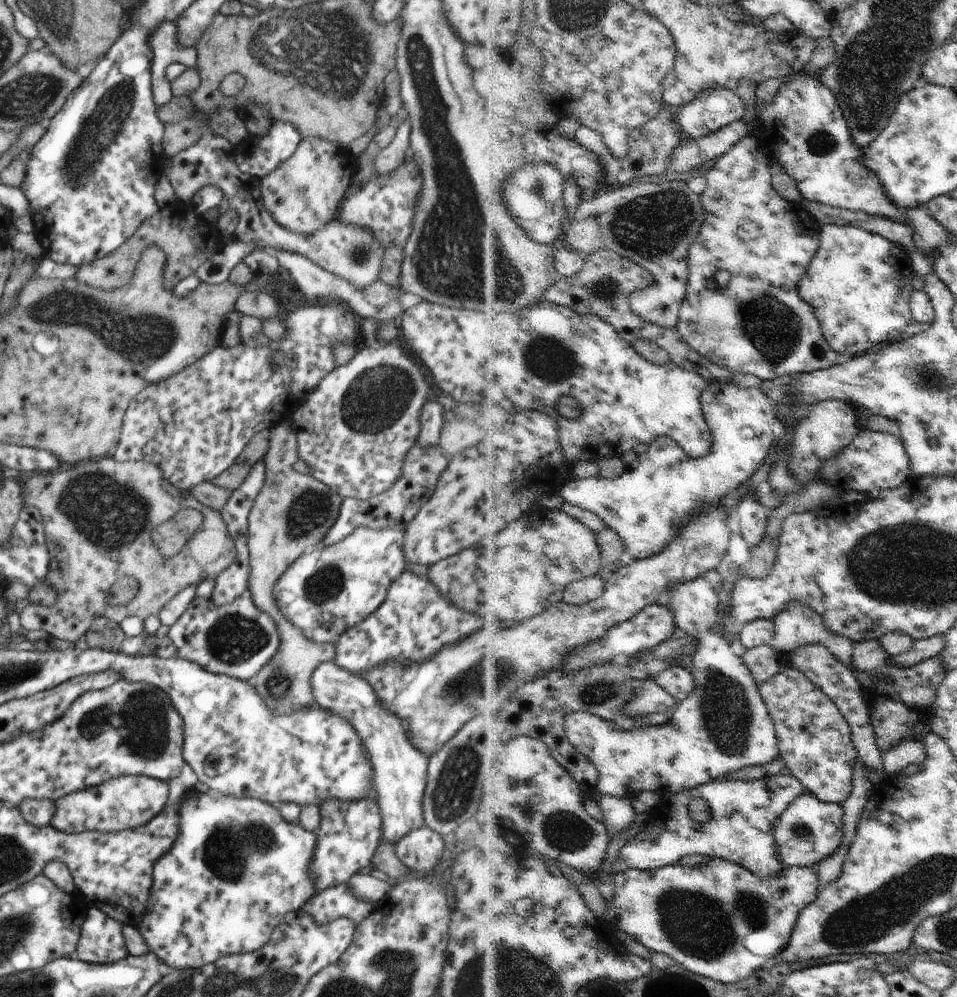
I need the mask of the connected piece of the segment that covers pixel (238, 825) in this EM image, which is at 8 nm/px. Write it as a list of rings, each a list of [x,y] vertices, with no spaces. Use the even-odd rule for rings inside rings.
[[[200,784],[196,788],[184,790],[189,799],[178,803],[180,813],[180,830],[175,845],[164,853],[153,866],[153,885],[149,894],[149,903],[142,921],[136,924],[143,936],[148,950],[152,951],[167,970],[195,969],[210,965],[220,957],[228,955],[253,953],[260,950],[268,942],[273,930],[284,920],[288,913],[302,909],[302,905],[315,894],[315,878],[311,871],[313,852],[317,843],[317,833],[305,830],[300,823],[289,823],[274,805],[258,799],[236,798],[211,792]]]

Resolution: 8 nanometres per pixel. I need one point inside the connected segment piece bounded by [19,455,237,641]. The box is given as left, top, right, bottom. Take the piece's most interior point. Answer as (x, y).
(99, 515)

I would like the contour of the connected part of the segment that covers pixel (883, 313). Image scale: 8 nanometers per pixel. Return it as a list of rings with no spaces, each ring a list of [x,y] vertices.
[[[828,224],[821,229],[823,245],[808,270],[800,290],[804,300],[815,307],[816,315],[823,324],[824,335],[844,359],[860,357],[880,347],[895,343],[902,338],[906,327],[912,324],[912,294],[916,280],[915,260],[900,245],[866,228]]]

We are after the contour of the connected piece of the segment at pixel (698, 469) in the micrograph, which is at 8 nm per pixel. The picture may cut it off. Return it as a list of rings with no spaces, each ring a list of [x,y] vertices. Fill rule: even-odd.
[[[722,382],[711,383],[710,388],[706,390],[703,394],[703,409],[705,410],[705,417],[707,418],[709,427],[713,432],[713,447],[711,448],[712,452],[708,454],[707,457],[694,458],[683,446],[675,439],[668,435],[662,435],[660,438],[657,438],[649,447],[648,451],[640,456],[629,465],[628,470],[624,473],[624,476],[619,479],[609,479],[602,475],[596,475],[589,479],[578,479],[568,482],[565,487],[561,490],[561,495],[563,498],[579,507],[590,510],[591,512],[598,515],[608,527],[614,527],[621,535],[622,538],[627,542],[627,550],[635,560],[650,558],[655,554],[661,553],[667,546],[670,541],[673,541],[678,535],[679,532],[683,529],[684,525],[689,525],[689,522],[692,519],[697,520],[697,516],[704,510],[707,509],[708,505],[721,505],[720,502],[730,494],[730,490],[738,488],[742,483],[746,482],[748,478],[754,476],[754,472],[758,471],[764,458],[770,454],[771,449],[776,446],[776,442],[779,437],[778,426],[779,417],[775,411],[776,406],[772,401],[768,399],[768,396],[764,394],[761,388],[741,388],[735,384],[722,384]]]

